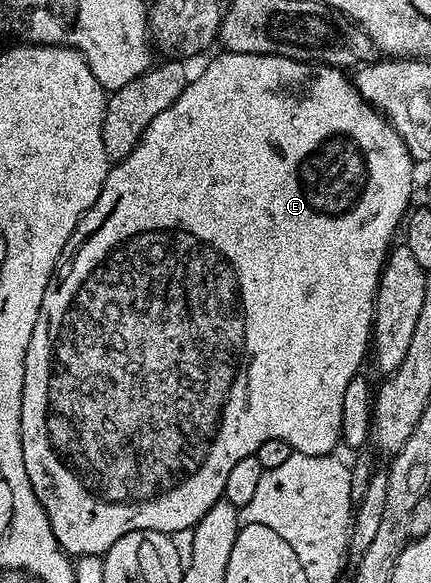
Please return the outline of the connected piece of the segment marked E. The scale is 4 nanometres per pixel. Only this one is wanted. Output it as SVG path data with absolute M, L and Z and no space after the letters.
M220 53L204 67L200 76L193 78L184 87L184 92L170 105L170 109L162 109L150 125L142 133L138 145L125 159L113 162L108 168L108 176L102 185L102 193L98 193L98 201L78 221L74 233L66 241L62 253L56 262L56 268L48 282L42 297L42 309L38 313L38 321L34 325L34 333L30 337L30 345L24 362L24 384L22 385L22 417L20 418L20 440L22 441L22 461L26 461L26 477L30 477L30 485L48 514L54 537L58 545L69 557L86 555L103 556L105 551L126 533L135 531L163 531L171 533L178 529L193 528L224 494L226 476L234 464L242 461L242 457L256 454L262 441L281 439L292 446L293 452L301 455L330 455L342 443L342 409L344 394L350 381L357 378L360 366L364 363L364 355L370 351L372 334L372 312L376 305L376 287L380 284L380 268L393 242L392 234L397 234L402 220L409 214L408 202L412 199L412 154L406 149L402 137L393 129L392 124L371 107L356 91L353 80L348 79L338 67L328 67L325 63L304 63L300 59L291 59L285 55L255 55L254 53Z

